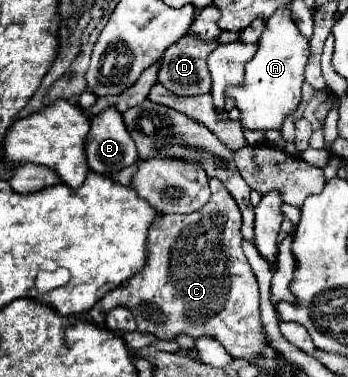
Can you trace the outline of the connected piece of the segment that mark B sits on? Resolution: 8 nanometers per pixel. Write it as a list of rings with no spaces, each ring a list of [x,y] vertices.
[[[111,107],[91,117],[91,129],[85,139],[85,157],[93,173],[115,175],[139,161],[137,147],[129,137],[123,117]]]

